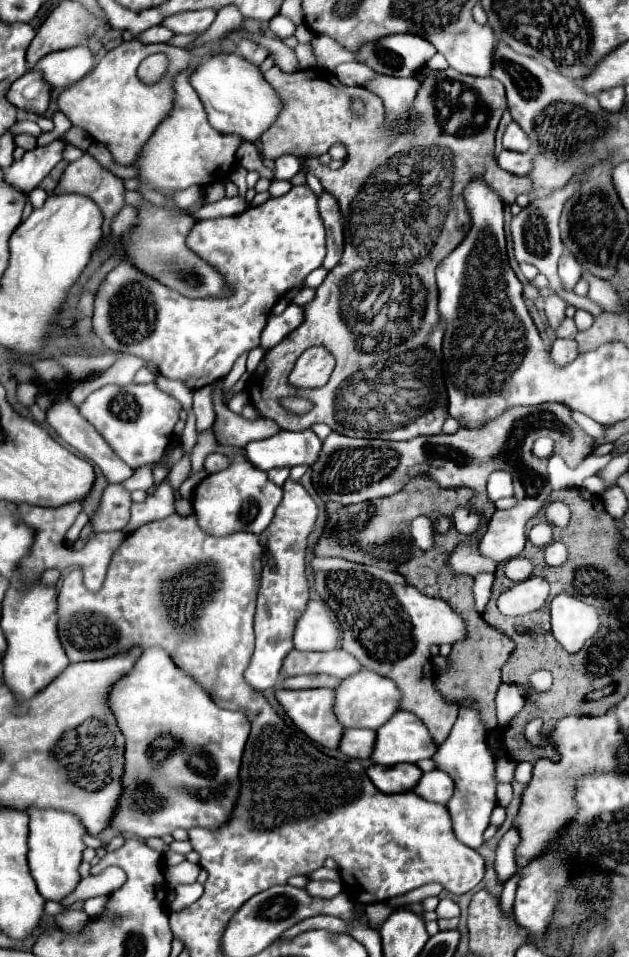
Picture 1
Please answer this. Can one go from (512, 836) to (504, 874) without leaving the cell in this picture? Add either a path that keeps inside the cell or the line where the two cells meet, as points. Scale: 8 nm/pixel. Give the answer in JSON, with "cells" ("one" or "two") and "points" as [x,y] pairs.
{"cells":"one","points":[[505,855]]}

